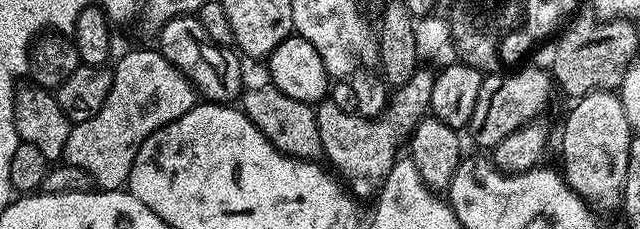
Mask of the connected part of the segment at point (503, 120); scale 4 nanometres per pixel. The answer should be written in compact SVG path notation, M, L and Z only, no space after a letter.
M527 67L508 79L499 80L498 74L491 73L486 76L481 85L481 93L477 93L477 105L473 109L473 117L469 117L465 128L466 134L471 134L471 139L479 147L493 149L509 133L519 127L532 122L539 111L539 106L546 101L553 91L553 79L546 70L539 67Z

